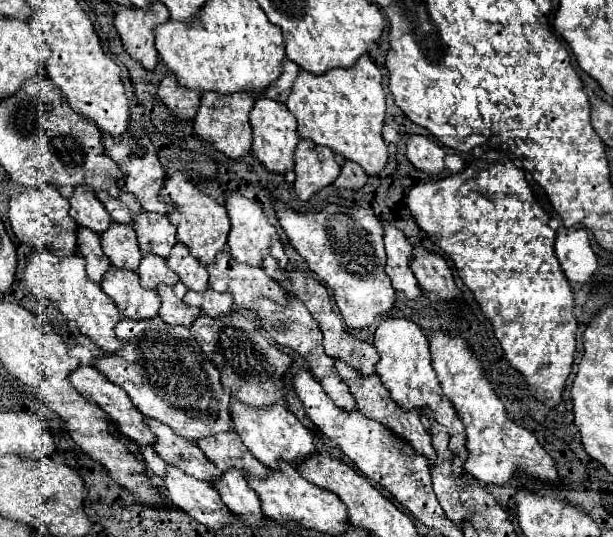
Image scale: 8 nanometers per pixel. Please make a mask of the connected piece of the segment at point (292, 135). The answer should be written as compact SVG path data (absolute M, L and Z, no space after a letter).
M268 97L256 99L254 109L250 111L250 127L252 127L252 153L258 157L258 161L266 167L268 173L288 173L294 169L294 149L300 141L296 133L296 119L286 111L284 103L272 101Z

